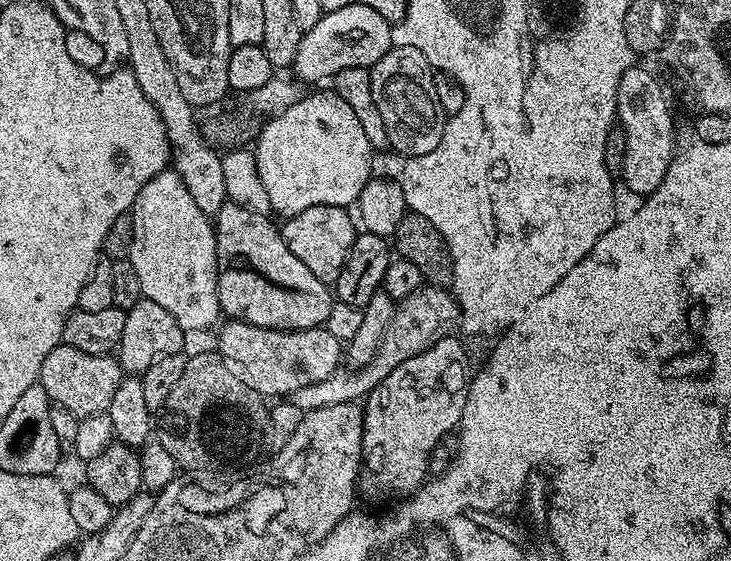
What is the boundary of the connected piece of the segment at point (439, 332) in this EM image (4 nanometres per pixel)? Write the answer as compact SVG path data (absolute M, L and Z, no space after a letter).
M422 286L414 294L397 303L396 313L394 318L390 318L390 326L386 326L382 346L375 358L363 364L361 368L352 368L347 370L348 372L333 372L330 378L292 393L290 401L294 406L300 407L303 413L312 412L315 408L363 401L368 393L375 390L378 382L382 382L382 378L386 378L386 374L394 370L394 366L402 366L406 358L414 358L414 354L422 354L422 350L453 335L457 331L455 328L458 328L461 316L455 295L447 287Z

